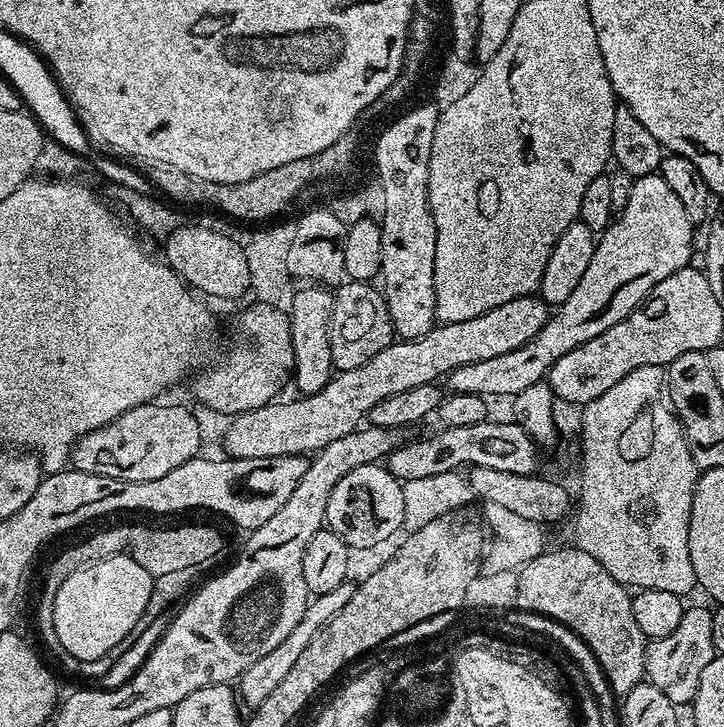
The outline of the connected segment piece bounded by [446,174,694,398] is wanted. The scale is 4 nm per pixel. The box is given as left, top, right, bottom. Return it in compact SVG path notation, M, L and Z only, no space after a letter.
M659 174L635 177L626 206L599 233L594 258L590 258L586 274L582 274L570 298L549 315L546 326L542 326L526 346L518 346L518 350L510 350L510 354L498 354L498 358L458 366L458 370L446 378L447 391L485 398L511 398L541 383L562 354L570 354L570 350L582 346L582 342L590 342L590 338L598 338L598 334L622 322L622 318L643 304L652 293L652 287L662 282L662 278L670 278L670 274L689 267L694 255L692 231L693 222L686 218L678 194L666 186Z

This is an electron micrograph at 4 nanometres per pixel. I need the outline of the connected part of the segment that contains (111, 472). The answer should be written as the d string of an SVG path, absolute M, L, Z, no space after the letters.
M139 404L126 414L118 414L106 426L98 426L98 430L90 430L72 447L70 464L77 472L98 474L102 478L118 478L122 482L150 482L154 478L162 478L170 474L182 462L190 462L201 455L200 452L200 420L188 408L180 404Z

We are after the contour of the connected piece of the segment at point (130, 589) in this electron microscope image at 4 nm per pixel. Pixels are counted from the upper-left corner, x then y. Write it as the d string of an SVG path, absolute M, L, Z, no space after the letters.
M125 555L111 556L70 574L54 598L54 628L62 646L78 660L100 658L117 646L142 618L153 579L134 558Z

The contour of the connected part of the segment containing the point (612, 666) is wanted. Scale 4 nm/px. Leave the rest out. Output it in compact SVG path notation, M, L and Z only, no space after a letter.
M556 548L541 553L541 560L527 565L520 579L520 596L516 608L536 612L565 624L594 654L602 666L612 695L622 698L645 679L646 637L634 622L632 596L625 585L607 572L590 554L581 548Z

